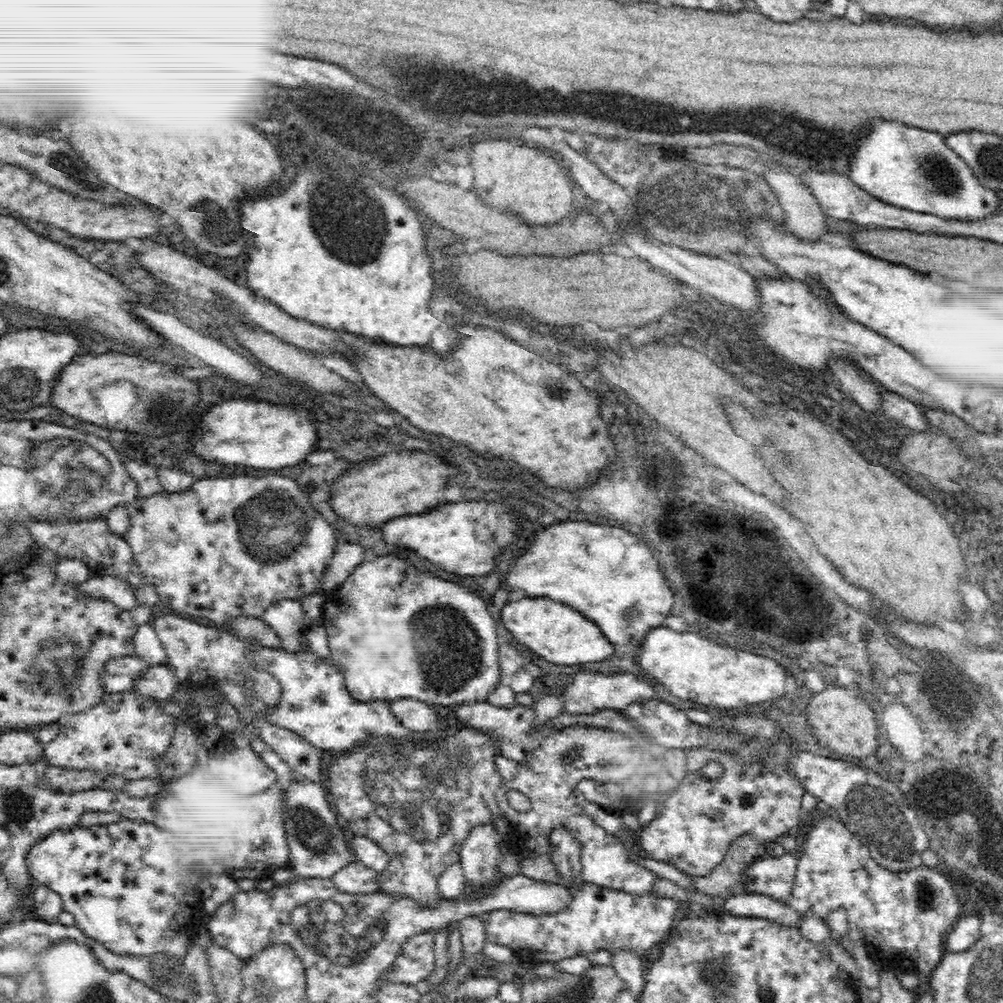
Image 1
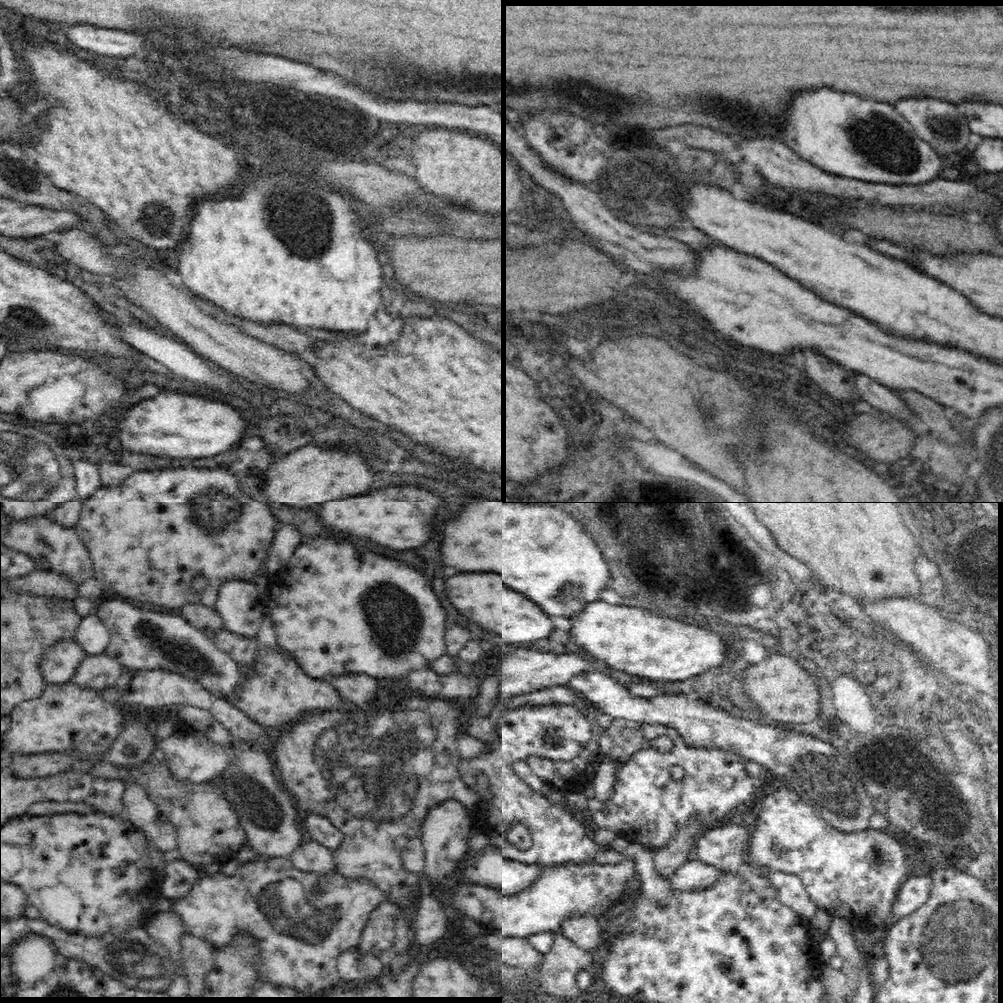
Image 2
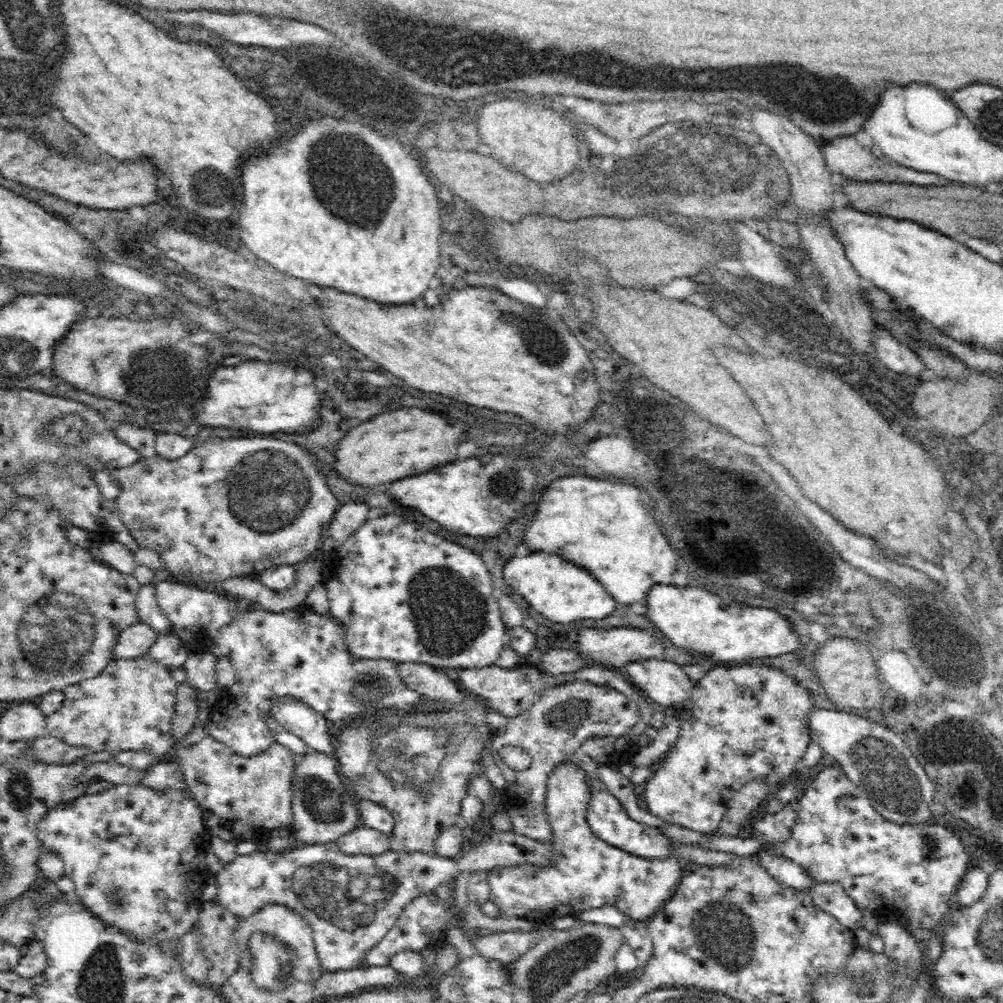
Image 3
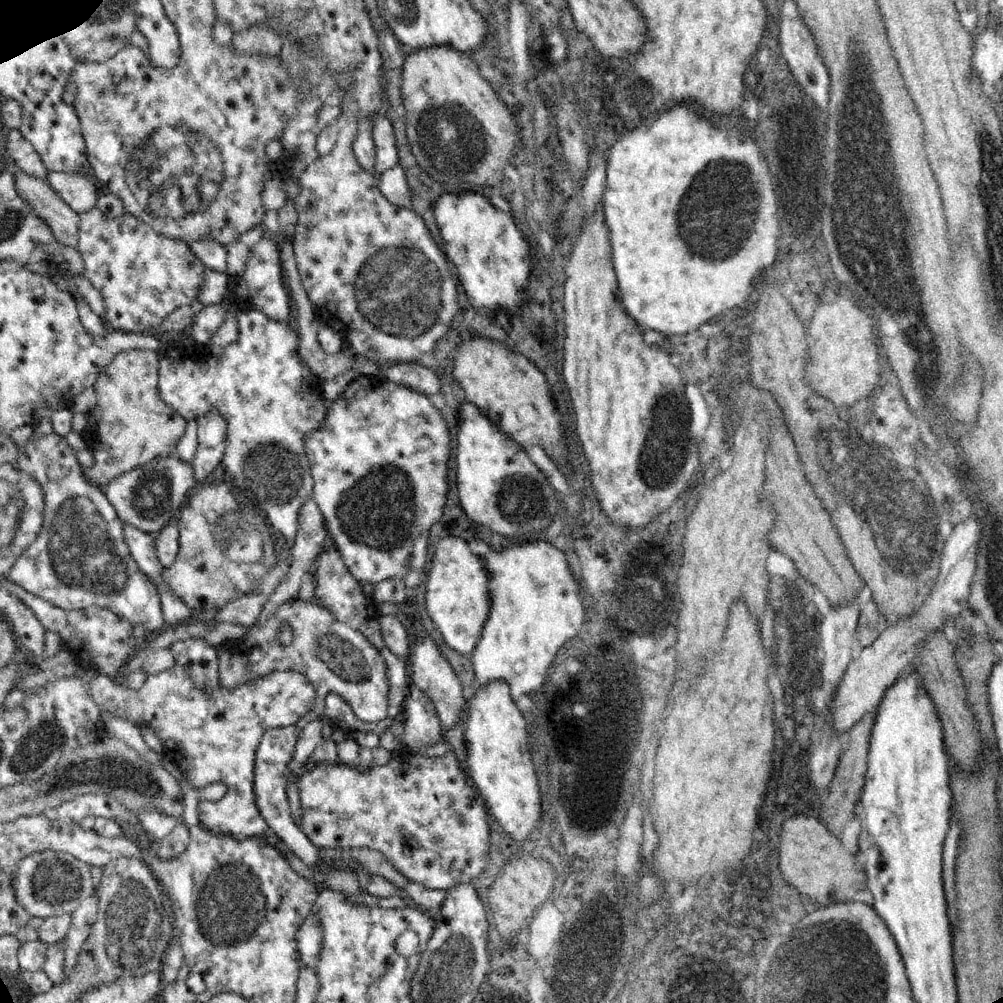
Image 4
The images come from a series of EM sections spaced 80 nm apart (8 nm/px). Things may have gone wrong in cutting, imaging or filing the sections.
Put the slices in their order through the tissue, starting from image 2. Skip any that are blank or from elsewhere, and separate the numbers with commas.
2, 1, 3, 4

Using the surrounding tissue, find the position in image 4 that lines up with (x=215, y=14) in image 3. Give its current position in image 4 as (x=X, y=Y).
(x=792, y=17)

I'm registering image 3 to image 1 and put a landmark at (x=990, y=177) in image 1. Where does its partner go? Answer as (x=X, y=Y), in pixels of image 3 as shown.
(x=995, y=132)

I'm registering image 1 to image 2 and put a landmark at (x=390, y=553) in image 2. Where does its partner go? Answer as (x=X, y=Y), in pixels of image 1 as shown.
(x=444, y=578)

